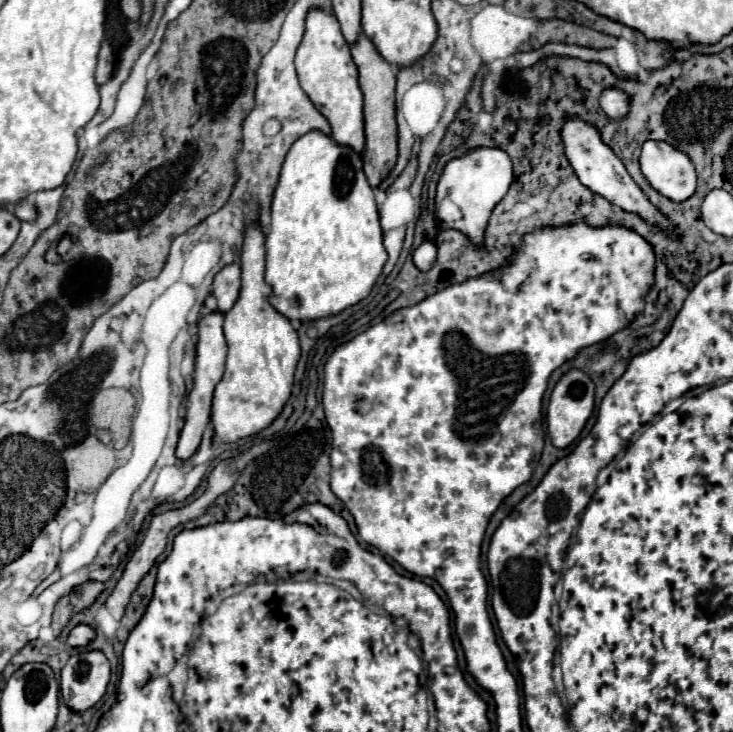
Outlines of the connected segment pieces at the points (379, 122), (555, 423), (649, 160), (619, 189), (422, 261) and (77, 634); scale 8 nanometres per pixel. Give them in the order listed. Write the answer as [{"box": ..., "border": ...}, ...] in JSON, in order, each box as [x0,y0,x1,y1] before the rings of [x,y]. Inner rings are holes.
[{"box":[350,34,398,186],"border":[[[360,34],[358,40],[350,46],[350,52],[358,66],[358,74],[360,74],[358,82],[360,82],[362,94],[364,94],[364,136],[366,136],[366,144],[364,144],[364,152],[362,152],[364,172],[366,172],[370,186],[378,186],[388,176],[388,172],[394,168],[396,156],[398,156],[396,108],[394,108],[396,74],[394,74],[392,66],[386,60],[382,60],[382,56],[374,48],[374,44],[370,44],[370,38],[366,38],[364,34]]]},{"box":[546,370,594,448],"border":[[[570,370],[556,384],[556,388],[554,388],[552,396],[550,396],[548,412],[546,412],[548,434],[550,434],[552,444],[556,448],[570,446],[580,436],[580,432],[582,432],[586,420],[590,418],[592,410],[594,410],[594,382],[582,370]]]},{"box":[640,140,696,202],"border":[[[646,140],[640,154],[640,168],[650,186],[674,202],[684,202],[696,192],[692,160],[672,144]]]},{"box":[562,116,674,232],"border":[[[570,116],[570,120],[564,120],[564,126],[562,126],[562,142],[564,142],[566,158],[570,160],[576,176],[594,194],[604,196],[608,202],[612,202],[628,212],[640,214],[646,222],[656,224],[662,230],[668,230],[668,232],[674,230],[674,226],[668,222],[668,218],[650,204],[650,200],[644,196],[644,192],[638,188],[638,184],[626,172],[622,160],[618,160],[618,156],[614,156],[612,148],[602,142],[602,138],[598,136],[598,128],[594,128],[592,124],[586,124],[586,120],[574,120],[574,116]]]},{"box":[414,240,434,270],"border":[[[424,240],[414,250],[414,264],[420,270],[428,270],[434,264],[434,240]]]},{"box":[68,624,96,648],"border":[[[78,624],[78,626],[72,628],[70,634],[68,634],[68,646],[74,646],[74,648],[78,648],[78,646],[88,646],[88,642],[94,640],[94,636],[96,636],[96,632],[94,632],[90,626]]]}]

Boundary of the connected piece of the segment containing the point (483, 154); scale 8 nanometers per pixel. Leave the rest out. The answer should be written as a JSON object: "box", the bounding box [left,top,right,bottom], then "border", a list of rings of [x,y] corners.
{"box":[436,148,512,244],"border":[[[472,148],[466,154],[452,158],[438,180],[436,188],[436,202],[442,198],[450,198],[462,212],[462,218],[450,224],[438,224],[440,228],[454,228],[464,232],[474,244],[482,244],[482,236],[488,224],[488,218],[494,210],[494,206],[506,196],[508,188],[512,184],[512,162],[506,152],[500,148]]]}

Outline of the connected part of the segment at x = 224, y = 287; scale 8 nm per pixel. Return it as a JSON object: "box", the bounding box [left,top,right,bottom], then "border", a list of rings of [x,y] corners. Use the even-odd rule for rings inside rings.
{"box":[212,264,240,312],"border":[[[226,264],[212,282],[212,294],[218,300],[218,310],[228,312],[240,294],[240,264]]]}

